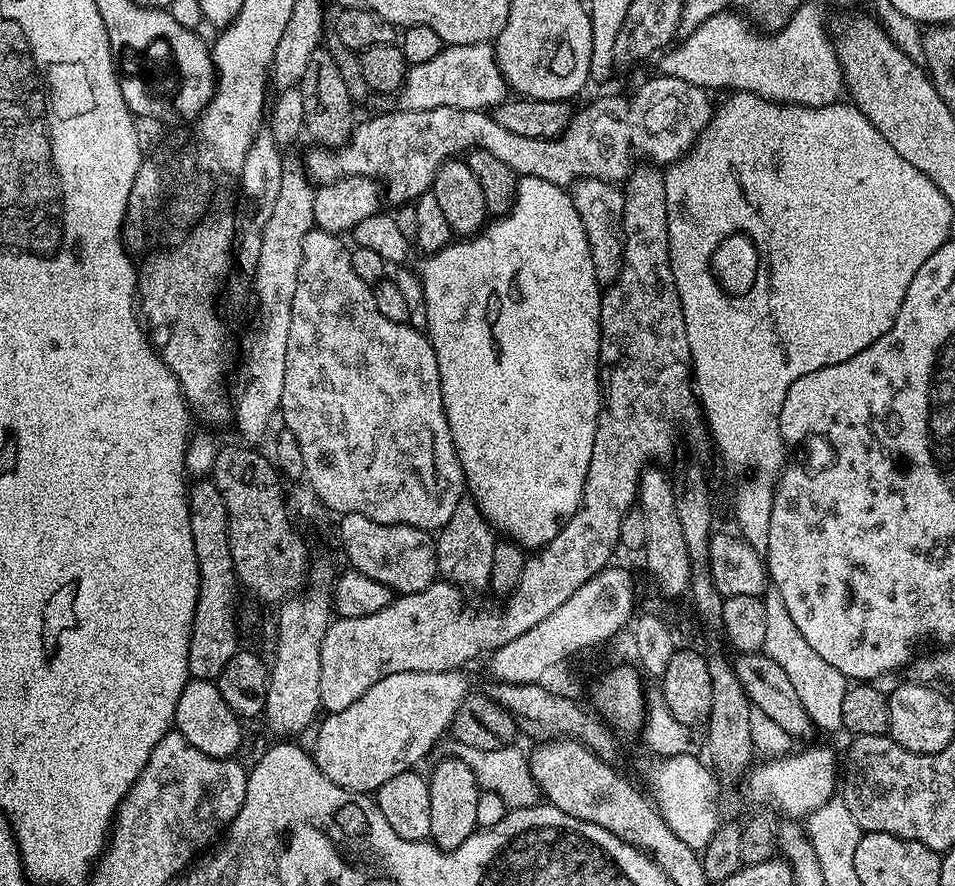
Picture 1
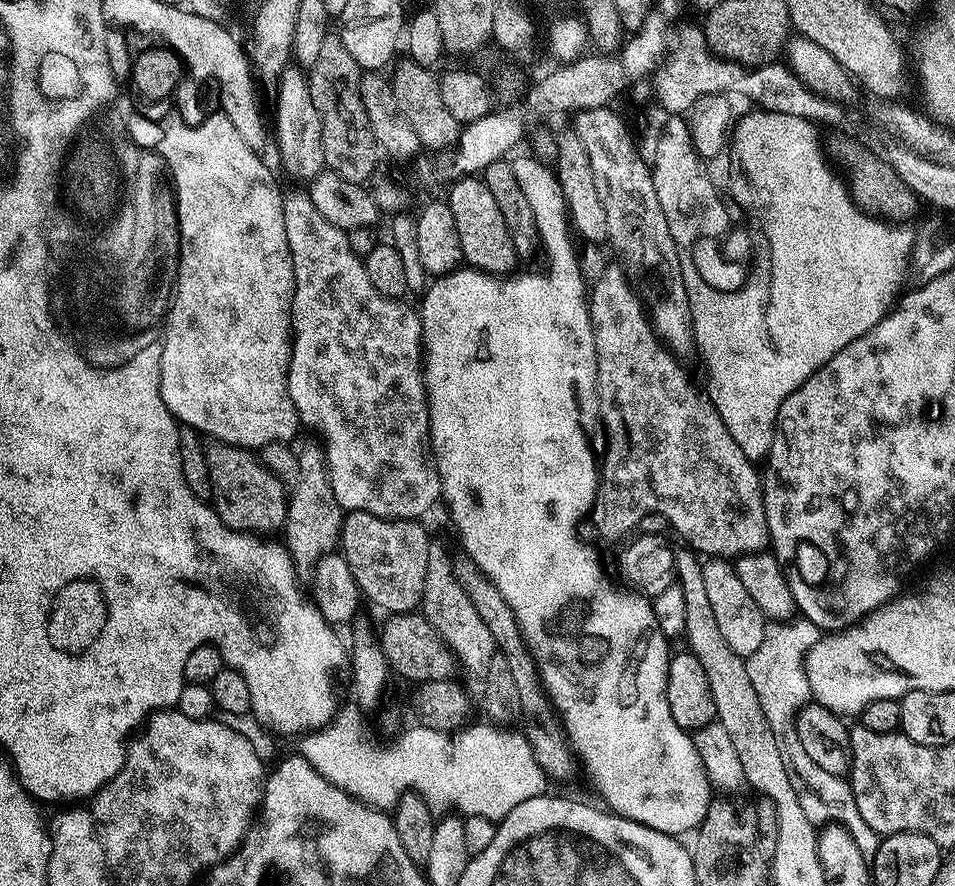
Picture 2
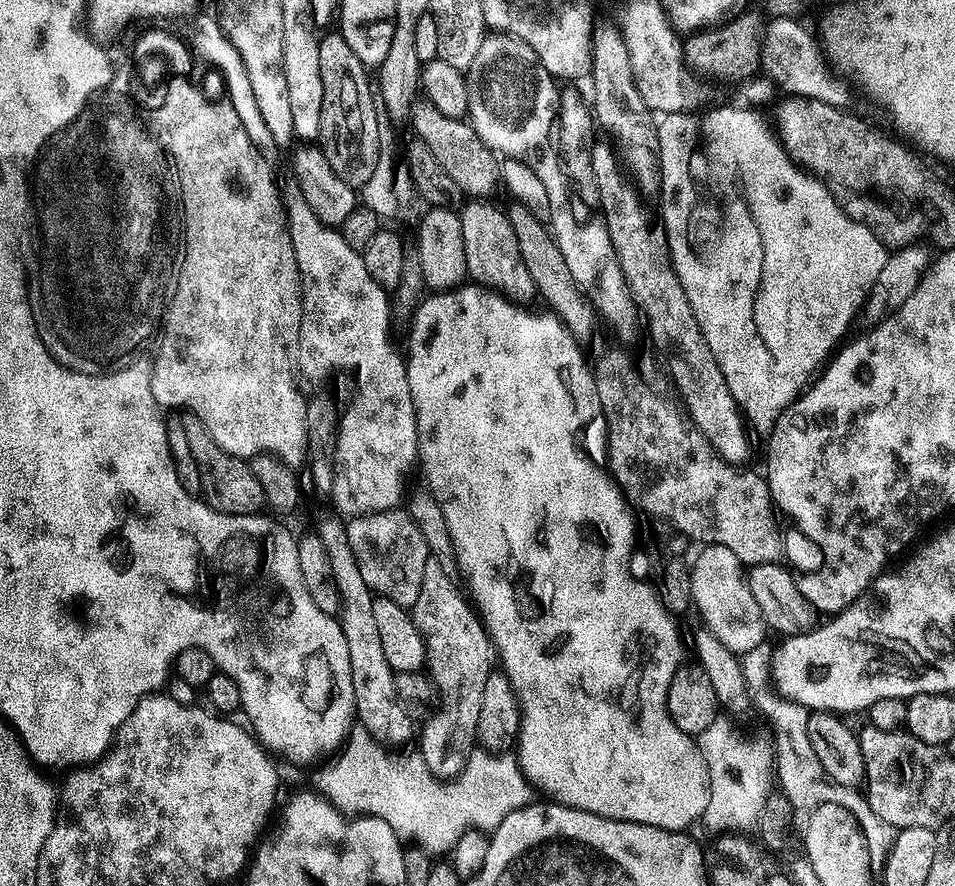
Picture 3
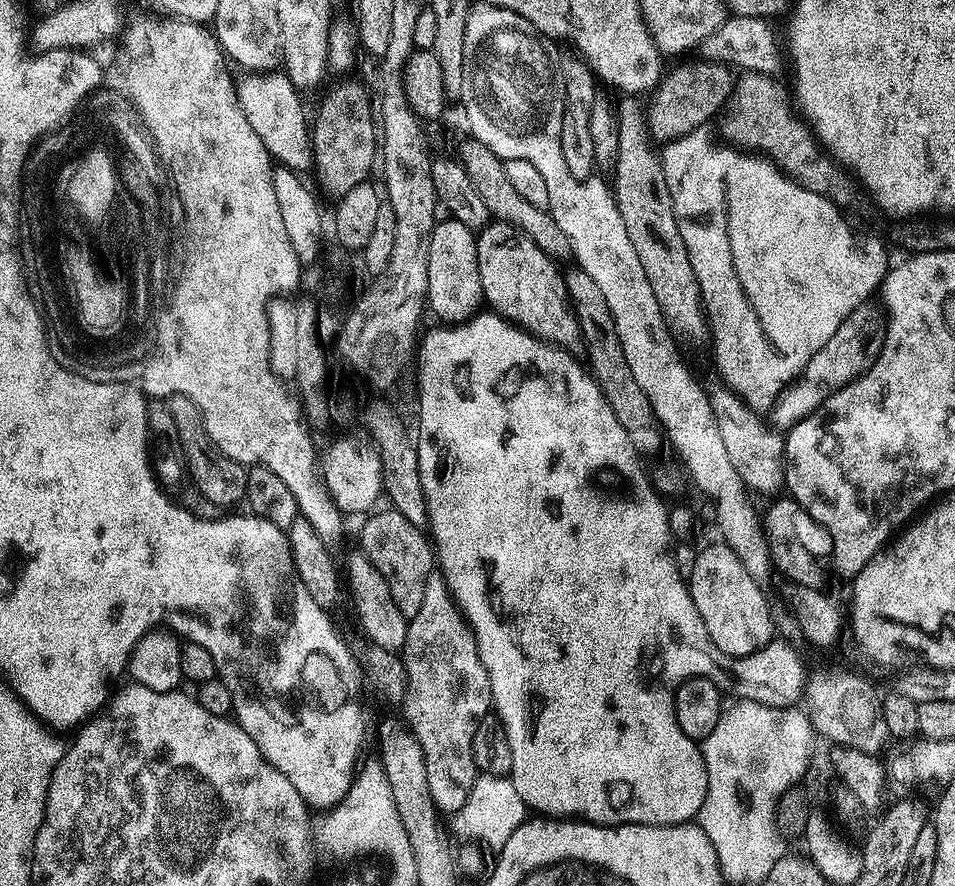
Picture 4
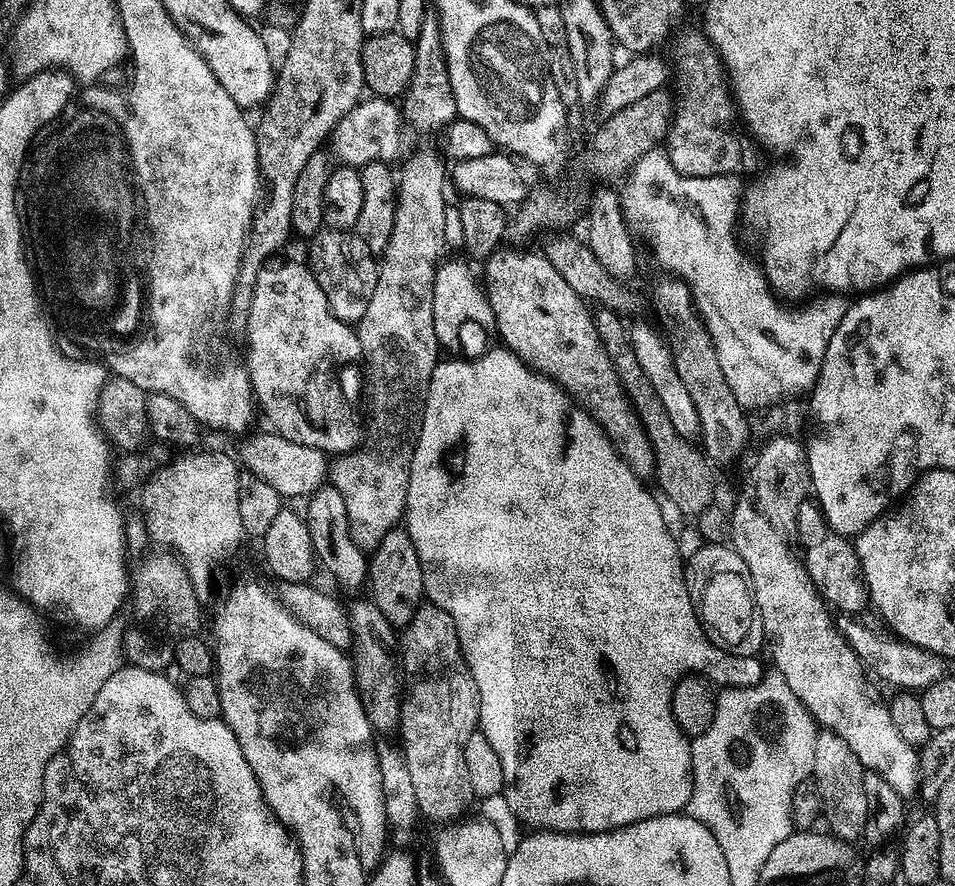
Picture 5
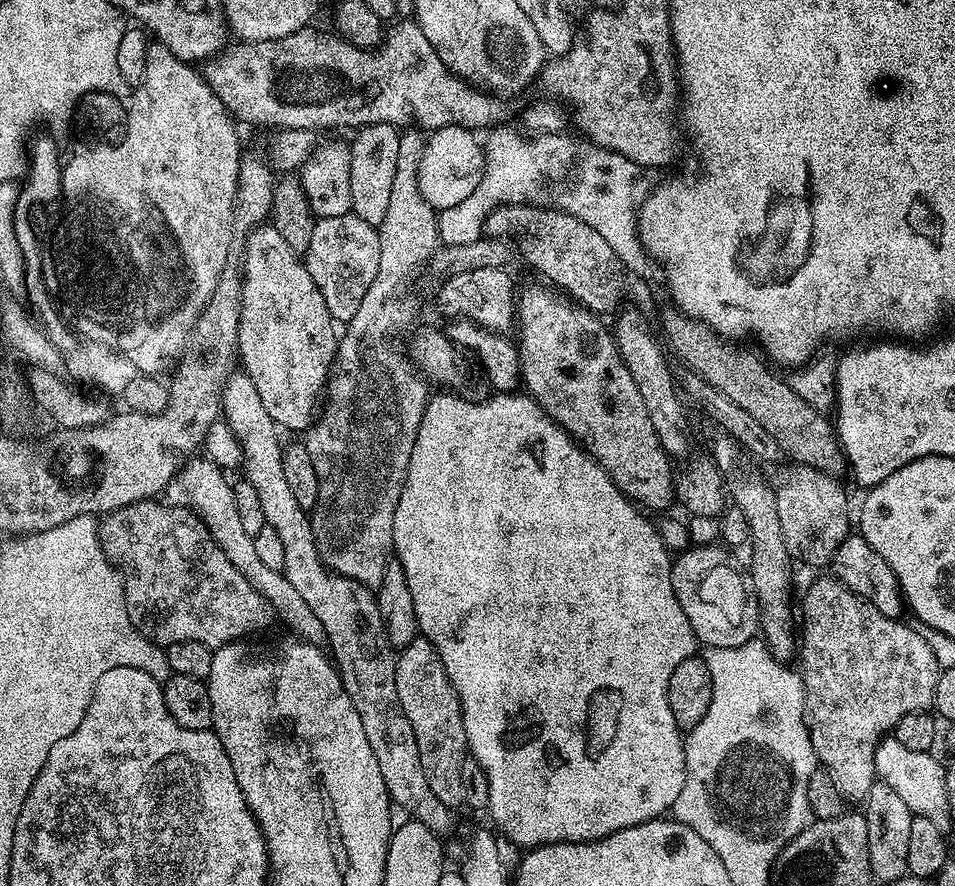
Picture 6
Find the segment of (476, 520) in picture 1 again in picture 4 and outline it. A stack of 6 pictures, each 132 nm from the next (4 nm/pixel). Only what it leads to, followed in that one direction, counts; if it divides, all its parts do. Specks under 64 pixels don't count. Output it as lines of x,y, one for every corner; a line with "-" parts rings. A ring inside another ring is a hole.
434,570
430,578
426,578
426,595
422,597
422,607
418,609
418,614
411,616
408,621
402,659
406,672
402,719
416,735
422,748
422,758
426,760
426,782
430,782
430,798
434,798
441,813
454,814
464,805
466,798
470,798
470,790
478,779
472,753
474,730
478,730
478,722
482,722
482,718
489,715
492,708
492,691
486,666
482,666
482,658
478,654
472,628
460,613
460,607
452,599
439,571

